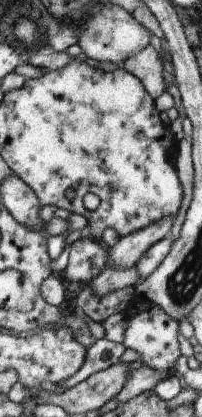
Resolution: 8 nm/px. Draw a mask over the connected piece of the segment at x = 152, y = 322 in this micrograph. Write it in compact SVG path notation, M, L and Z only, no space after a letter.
M137 299L133 301L131 305L127 305L127 309L133 309L135 315L127 315L125 321L127 321L127 327L125 327L125 333L123 333L123 347L125 349L131 349L135 353L139 353L139 361L149 367L149 369L155 369L163 379L169 379L175 373L175 361L181 357L179 355L179 343L177 343L177 321L167 317L159 307L153 307L151 303L143 301L143 299Z

